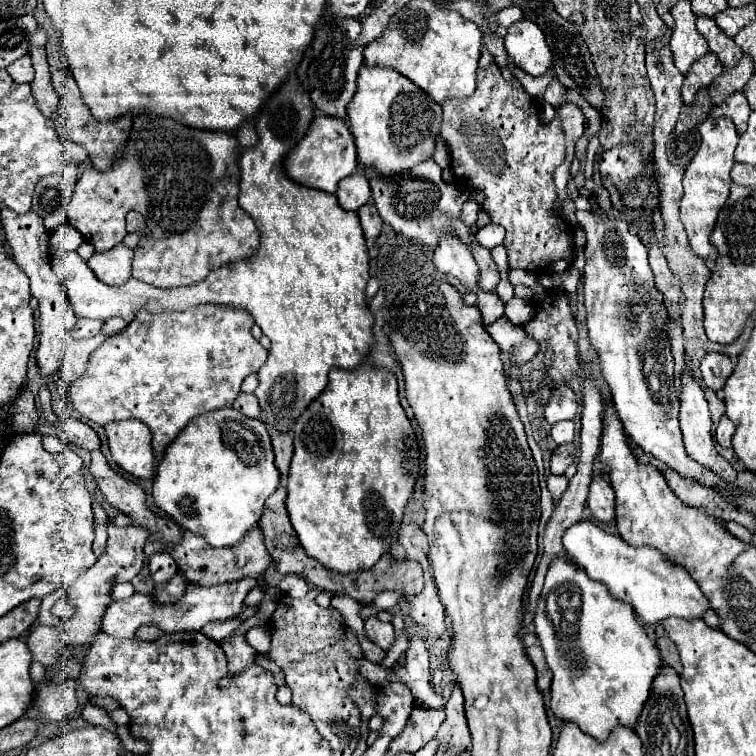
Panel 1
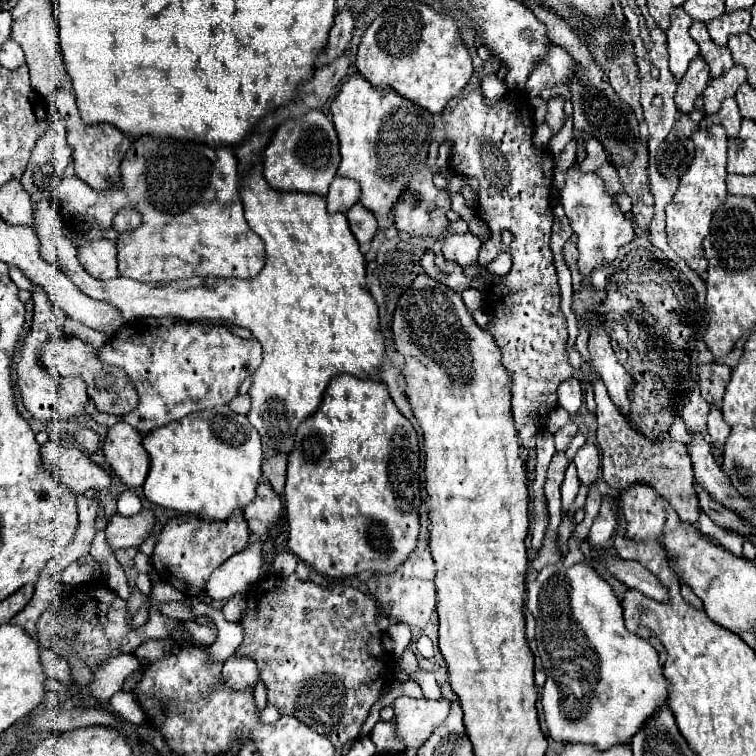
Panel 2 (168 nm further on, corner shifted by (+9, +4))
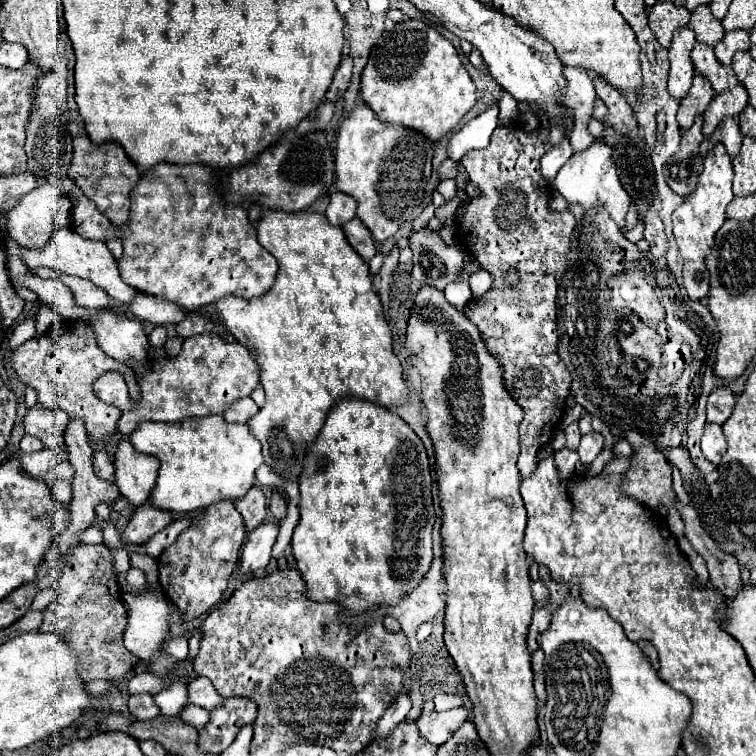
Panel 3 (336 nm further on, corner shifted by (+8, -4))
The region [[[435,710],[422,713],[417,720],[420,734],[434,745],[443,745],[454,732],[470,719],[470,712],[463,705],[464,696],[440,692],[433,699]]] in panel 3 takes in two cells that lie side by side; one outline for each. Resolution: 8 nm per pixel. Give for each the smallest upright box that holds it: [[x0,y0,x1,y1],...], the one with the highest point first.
[[433,692,465,712],[417,706,470,746]]

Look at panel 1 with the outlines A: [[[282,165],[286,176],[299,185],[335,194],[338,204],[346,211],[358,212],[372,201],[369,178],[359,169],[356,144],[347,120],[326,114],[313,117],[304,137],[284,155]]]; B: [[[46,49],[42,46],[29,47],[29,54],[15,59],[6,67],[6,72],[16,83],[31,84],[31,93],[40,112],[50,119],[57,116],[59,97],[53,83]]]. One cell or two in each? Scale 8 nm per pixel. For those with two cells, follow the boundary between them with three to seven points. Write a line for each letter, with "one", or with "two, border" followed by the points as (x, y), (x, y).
A: two, border (358, 169), (348, 174), (337, 184), (335, 193)
B: two, border (29, 54), (34, 70), (31, 83)

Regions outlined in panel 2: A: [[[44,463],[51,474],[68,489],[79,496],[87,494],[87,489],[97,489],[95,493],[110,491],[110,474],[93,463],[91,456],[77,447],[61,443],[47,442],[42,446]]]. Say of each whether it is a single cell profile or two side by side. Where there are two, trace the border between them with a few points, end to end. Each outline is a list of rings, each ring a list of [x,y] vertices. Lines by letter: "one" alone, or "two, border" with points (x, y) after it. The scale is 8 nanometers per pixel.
A: one

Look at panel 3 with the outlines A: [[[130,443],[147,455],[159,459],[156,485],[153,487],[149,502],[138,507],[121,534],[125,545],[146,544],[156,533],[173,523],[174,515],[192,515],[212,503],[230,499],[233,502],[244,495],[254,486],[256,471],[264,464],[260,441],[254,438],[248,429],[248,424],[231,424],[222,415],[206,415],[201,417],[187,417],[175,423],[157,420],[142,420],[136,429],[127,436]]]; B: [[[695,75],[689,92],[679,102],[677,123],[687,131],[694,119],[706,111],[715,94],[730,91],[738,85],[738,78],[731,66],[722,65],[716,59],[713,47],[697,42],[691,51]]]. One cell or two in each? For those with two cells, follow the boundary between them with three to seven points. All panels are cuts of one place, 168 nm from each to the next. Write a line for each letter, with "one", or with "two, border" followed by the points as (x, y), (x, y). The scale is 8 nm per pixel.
A: two, border (148, 502), (160, 509), (170, 510), (174, 514)
B: two, border (695, 74), (701, 74), (715, 93)

